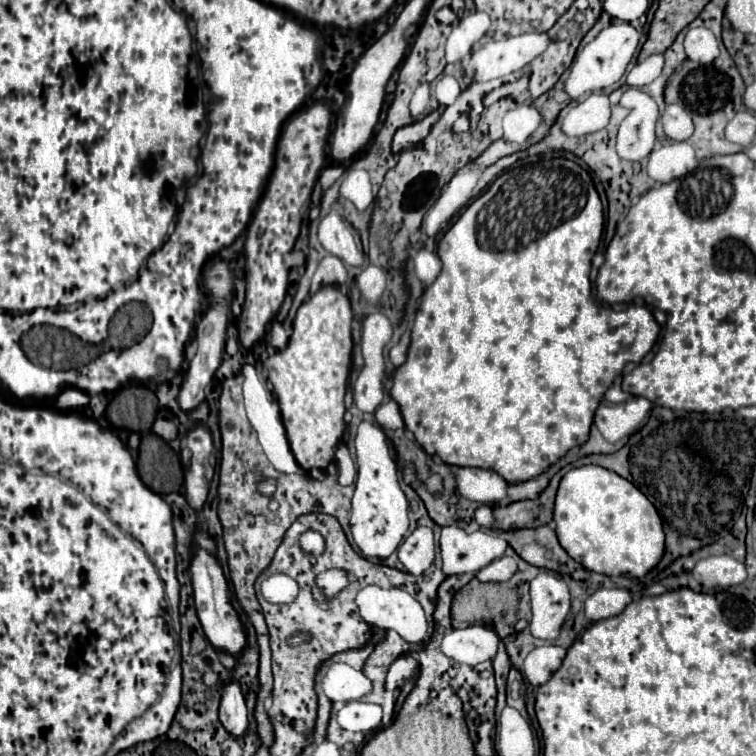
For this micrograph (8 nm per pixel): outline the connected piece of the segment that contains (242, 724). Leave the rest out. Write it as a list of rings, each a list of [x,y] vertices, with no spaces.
[[[237,681],[225,683],[221,687],[219,721],[235,737],[241,737],[247,729],[247,707]]]

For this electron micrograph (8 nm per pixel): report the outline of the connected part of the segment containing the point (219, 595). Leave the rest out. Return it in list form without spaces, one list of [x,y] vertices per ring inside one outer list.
[[[205,549],[195,551],[193,561],[191,561],[191,579],[193,579],[193,589],[195,589],[197,615],[199,615],[199,621],[203,625],[207,639],[219,651],[237,657],[245,647],[245,631],[243,631],[243,625],[229,601],[227,579],[223,575],[223,569],[211,551],[205,551]]]

